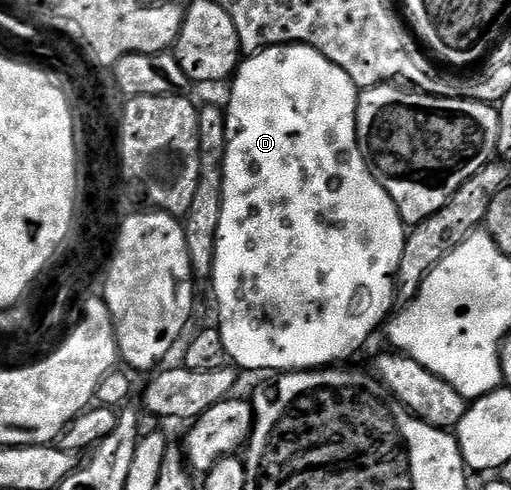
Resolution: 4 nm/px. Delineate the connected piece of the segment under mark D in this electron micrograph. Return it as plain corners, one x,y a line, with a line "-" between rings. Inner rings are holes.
272,45
260,53
247,56
239,64
232,84
230,106
227,104
224,112
226,132
233,136
226,142
220,227
216,235
212,274
214,301
218,304
219,322
217,321
216,328
220,331
220,339
224,339
224,351
231,362
235,361
233,364
239,370
251,369
254,373
262,373
265,369
319,369
345,362
342,360
352,356
373,335
374,328
378,324
379,328
391,316
395,308
394,276
400,267
400,255
404,255
408,232
396,203
392,203
392,195
388,195
388,191
380,187
358,146
356,111
360,91
352,83
352,79
348,79
348,75
344,75
344,71
336,67
336,63
307,45

